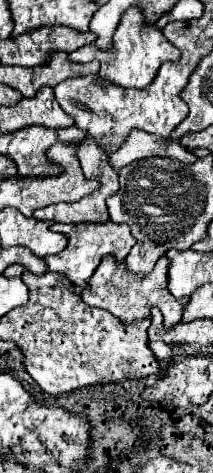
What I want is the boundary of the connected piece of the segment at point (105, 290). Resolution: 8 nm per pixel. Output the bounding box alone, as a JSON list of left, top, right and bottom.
[82,256,188,328]

